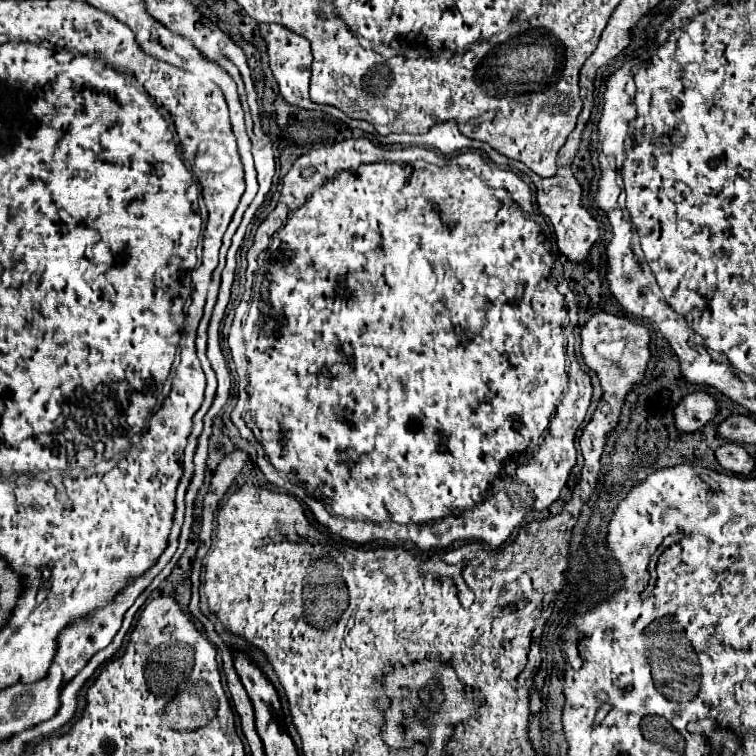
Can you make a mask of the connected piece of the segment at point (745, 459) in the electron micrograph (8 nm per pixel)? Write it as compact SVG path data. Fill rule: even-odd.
M725 443L715 453L719 465L731 473L737 475L749 475L755 469L755 457L749 455L741 445L737 443Z

